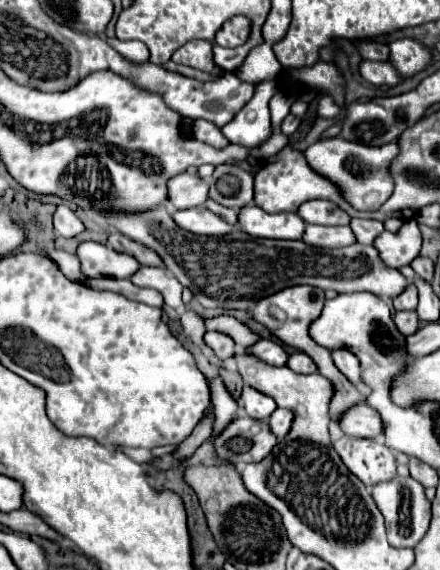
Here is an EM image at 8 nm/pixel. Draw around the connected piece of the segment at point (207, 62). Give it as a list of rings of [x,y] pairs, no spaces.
[[[202,39],[188,41],[176,53],[176,63],[190,65],[194,69],[200,69],[200,71],[206,71],[206,73],[212,73],[212,75],[220,75],[222,71],[214,63],[214,55],[212,55],[212,47],[214,45],[216,45],[214,41],[202,41]]]

